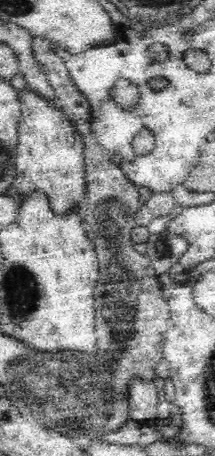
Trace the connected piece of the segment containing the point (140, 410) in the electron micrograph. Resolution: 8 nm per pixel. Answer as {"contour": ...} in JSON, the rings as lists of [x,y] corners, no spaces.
{"contour":[[[136,379],[131,383],[132,420],[142,422],[158,417],[158,390],[153,380]]]}

